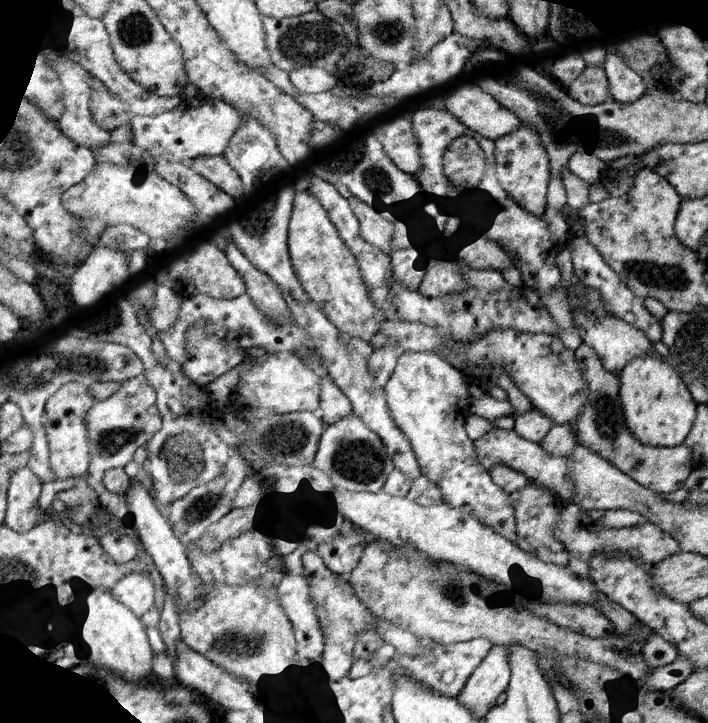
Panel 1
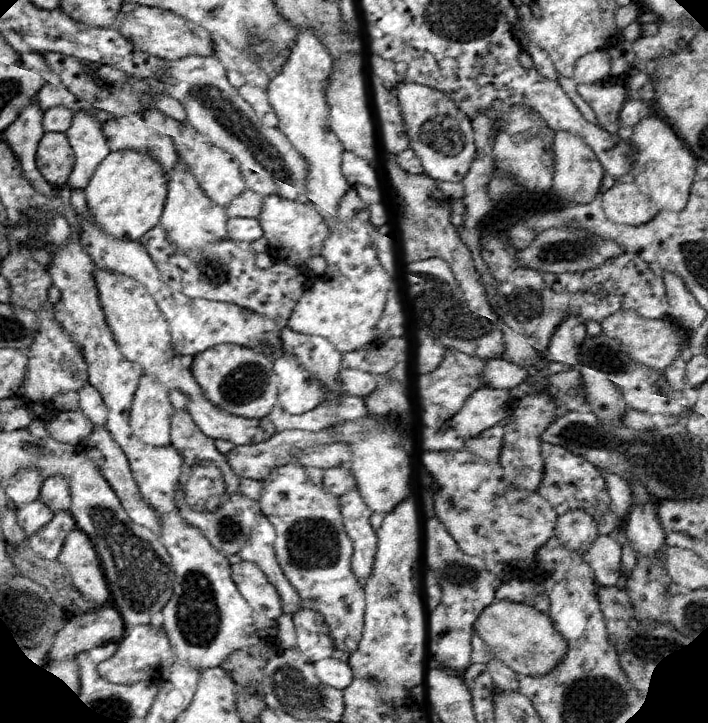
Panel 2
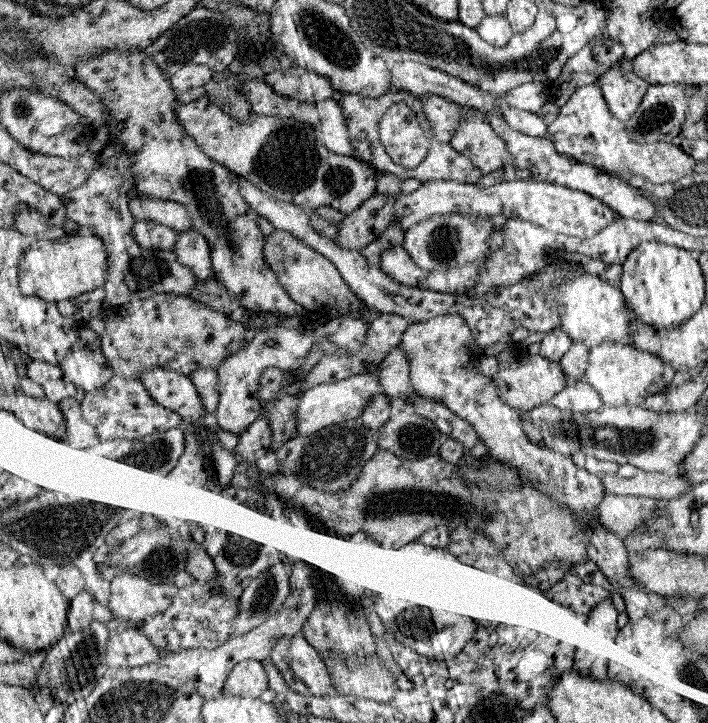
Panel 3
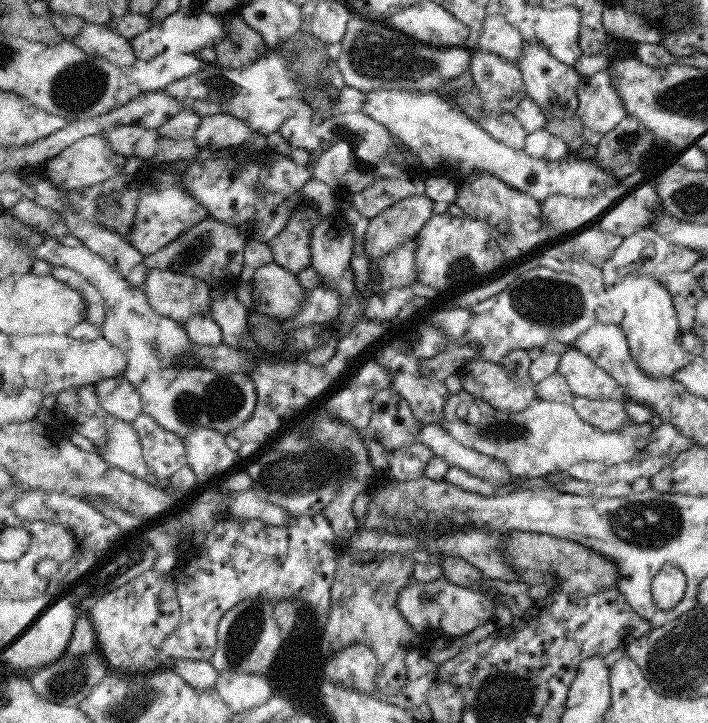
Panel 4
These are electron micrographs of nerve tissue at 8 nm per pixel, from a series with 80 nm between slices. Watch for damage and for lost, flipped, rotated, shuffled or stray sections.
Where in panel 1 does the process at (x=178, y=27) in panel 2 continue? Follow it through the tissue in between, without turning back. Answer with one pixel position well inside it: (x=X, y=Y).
(x=687, y=577)

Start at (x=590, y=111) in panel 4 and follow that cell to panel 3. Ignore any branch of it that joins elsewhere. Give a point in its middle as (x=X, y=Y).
(x=624, y=91)

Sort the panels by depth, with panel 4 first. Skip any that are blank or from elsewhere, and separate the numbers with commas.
4, 2, 3, 1

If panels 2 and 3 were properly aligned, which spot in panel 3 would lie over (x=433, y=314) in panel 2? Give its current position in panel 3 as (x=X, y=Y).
(x=339, y=445)

